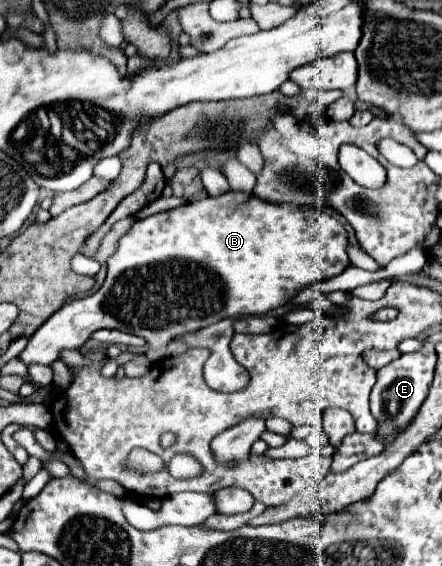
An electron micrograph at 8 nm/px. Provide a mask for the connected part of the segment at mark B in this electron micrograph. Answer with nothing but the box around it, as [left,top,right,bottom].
[21,191,351,365]

